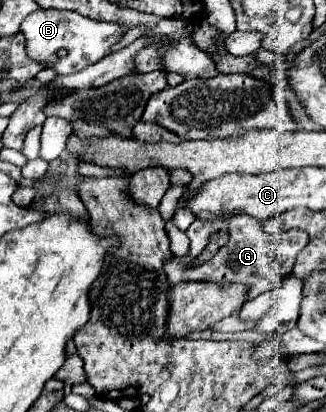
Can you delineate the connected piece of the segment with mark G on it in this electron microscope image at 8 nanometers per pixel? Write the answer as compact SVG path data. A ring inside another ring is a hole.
M229 216L225 220L215 220L215 222L201 222L195 220L189 230L187 230L189 238L191 238L191 254L185 258L171 258L165 264L165 272L169 278L169 284L181 284L181 282L243 282L247 286L251 286L249 290L249 300L259 296L261 292L273 290L277 288L283 278L287 276L285 266L293 266L297 254L307 246L309 236L303 230L287 230L287 244L273 244L271 236L263 232L261 222L253 220L253 216ZM219 230L227 230L229 232L229 242L225 246L219 248L219 252L207 260L201 266L191 266L191 262L201 254L201 250L209 244L211 236ZM281 272L281 278L279 278Z

